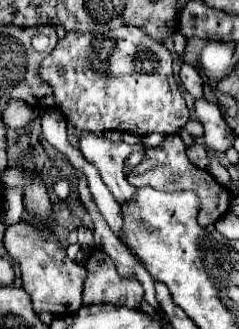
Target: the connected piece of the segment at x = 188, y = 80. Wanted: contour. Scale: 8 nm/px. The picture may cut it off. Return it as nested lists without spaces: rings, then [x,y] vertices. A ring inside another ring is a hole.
[[[183,62],[181,64],[181,70],[179,70],[179,78],[181,78],[185,90],[193,98],[201,98],[201,94],[203,94],[203,80],[201,80],[201,76],[199,76],[199,72],[197,72],[195,66]]]

